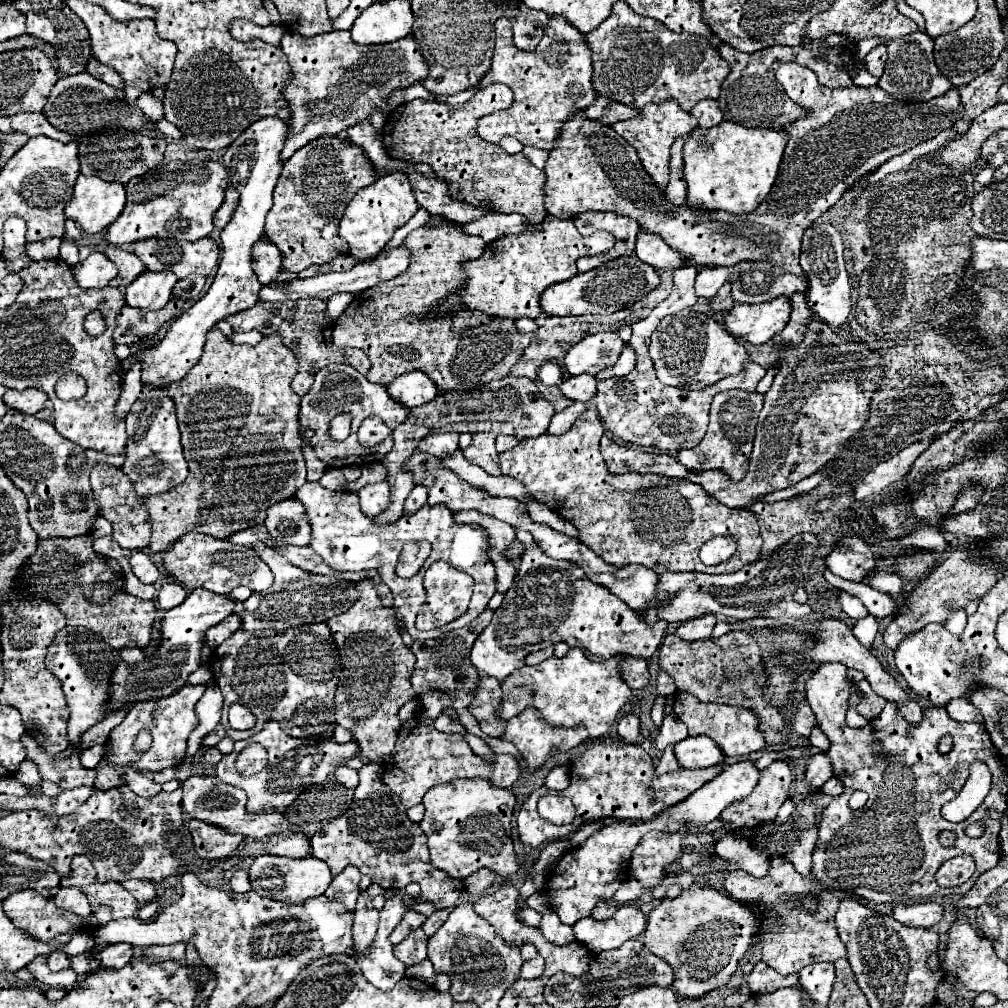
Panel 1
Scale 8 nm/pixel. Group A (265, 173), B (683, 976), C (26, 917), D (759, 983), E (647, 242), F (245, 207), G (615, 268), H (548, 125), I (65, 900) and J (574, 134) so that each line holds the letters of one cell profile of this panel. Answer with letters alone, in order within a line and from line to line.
A F
B
C
D
E
G
H
I
J

